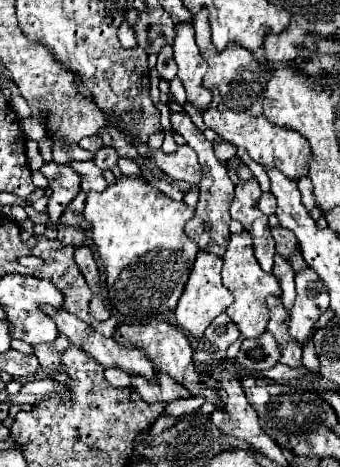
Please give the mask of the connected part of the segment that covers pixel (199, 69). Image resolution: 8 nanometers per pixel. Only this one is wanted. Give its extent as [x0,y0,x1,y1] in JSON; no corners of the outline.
[174,23,212,115]

